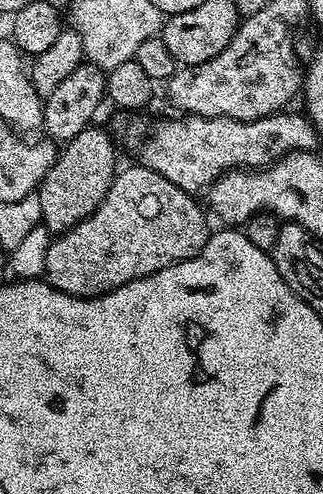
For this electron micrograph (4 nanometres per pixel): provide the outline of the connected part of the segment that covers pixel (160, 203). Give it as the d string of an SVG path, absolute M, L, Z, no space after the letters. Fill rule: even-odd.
M134 164L124 170L114 177L107 196L90 218L52 239L43 278L56 290L97 298L131 280L191 260L207 244L210 219L194 195L146 166Z

